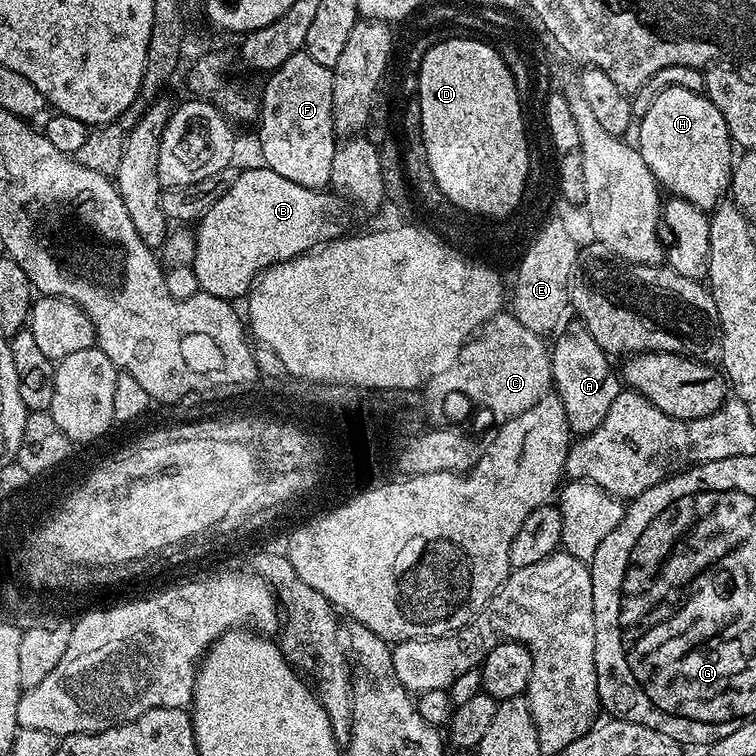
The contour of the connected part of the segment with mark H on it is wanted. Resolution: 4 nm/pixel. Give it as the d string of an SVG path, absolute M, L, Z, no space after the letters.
M671 88L670 90L662 90L662 94L658 94L658 98L654 98L654 102L650 102L650 106L646 110L646 114L639 117L638 126L640 124L640 141L638 147L642 154L642 162L646 162L646 166L650 166L650 170L654 174L657 184L661 189L667 190L672 196L680 196L686 202L690 202L694 206L705 210L715 209L716 205L725 199L726 193L729 191L732 183L732 165L734 163L734 145L732 143L732 135L728 132L726 126L726 118L722 118L722 114L718 114L718 106L714 106L714 102L710 102L703 92L695 92L694 90L682 90L681 88Z

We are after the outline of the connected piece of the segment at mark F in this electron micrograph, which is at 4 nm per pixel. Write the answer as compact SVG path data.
M305 51L294 54L267 77L264 92L259 93L260 156L263 167L298 182L298 186L327 189L332 183L330 169L334 166L334 154L338 147L338 133L332 121L332 69L314 62Z

